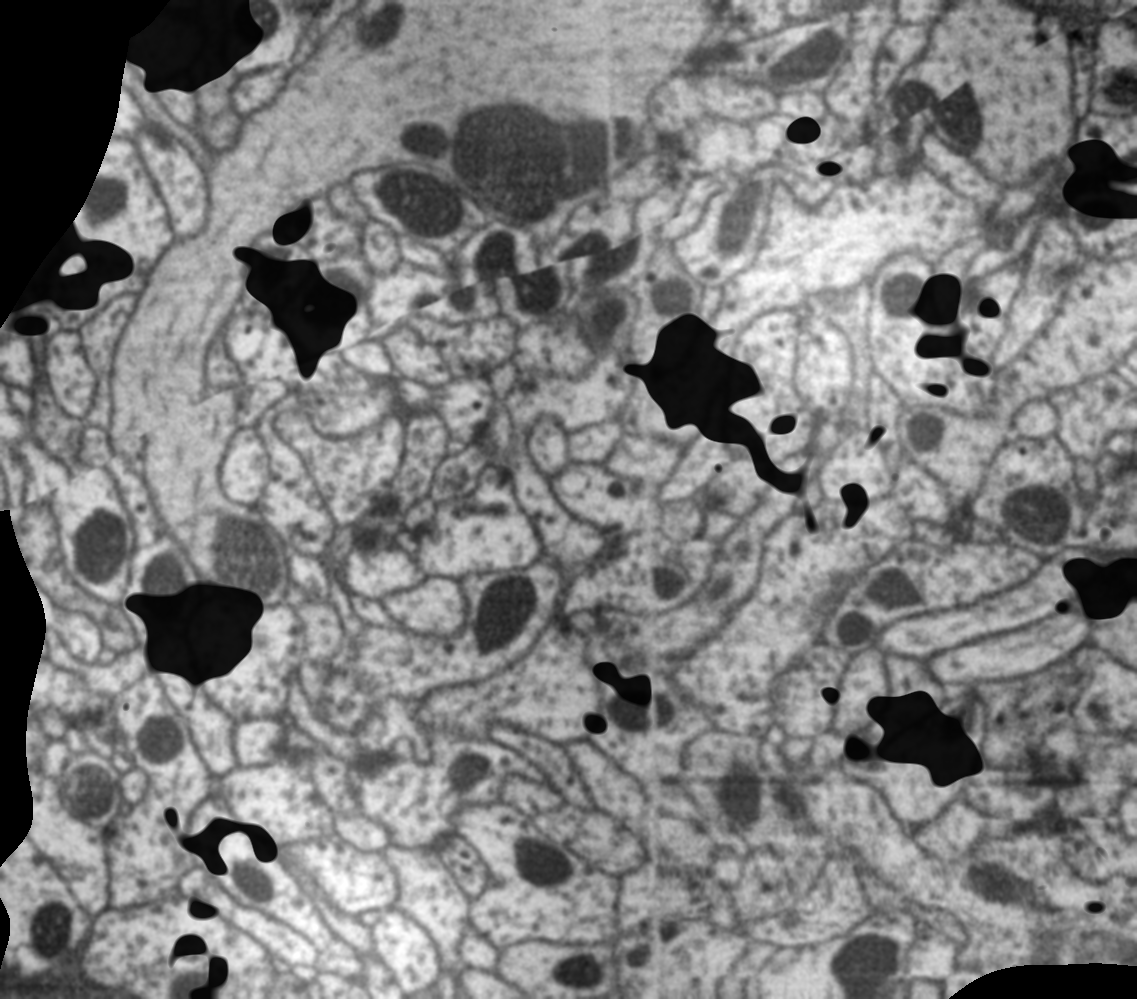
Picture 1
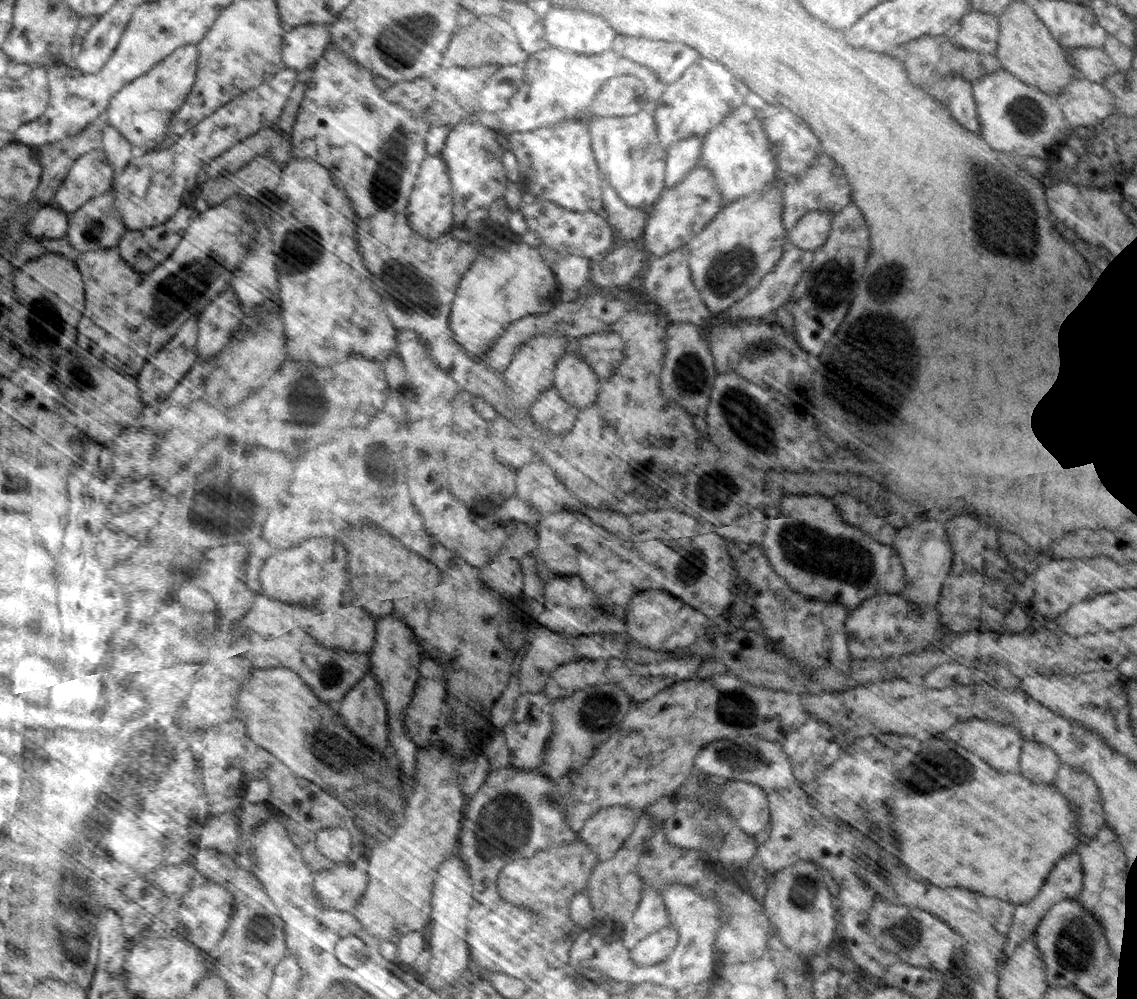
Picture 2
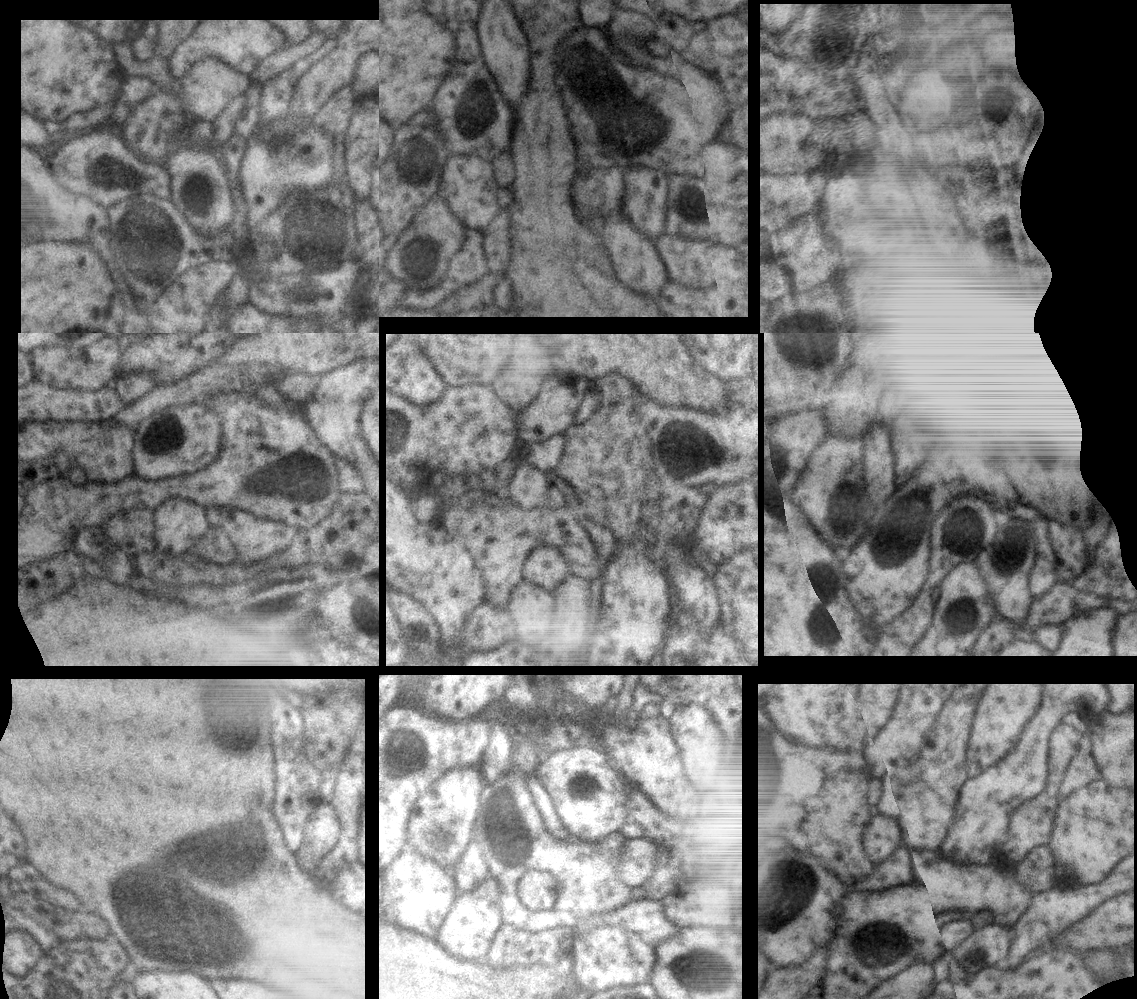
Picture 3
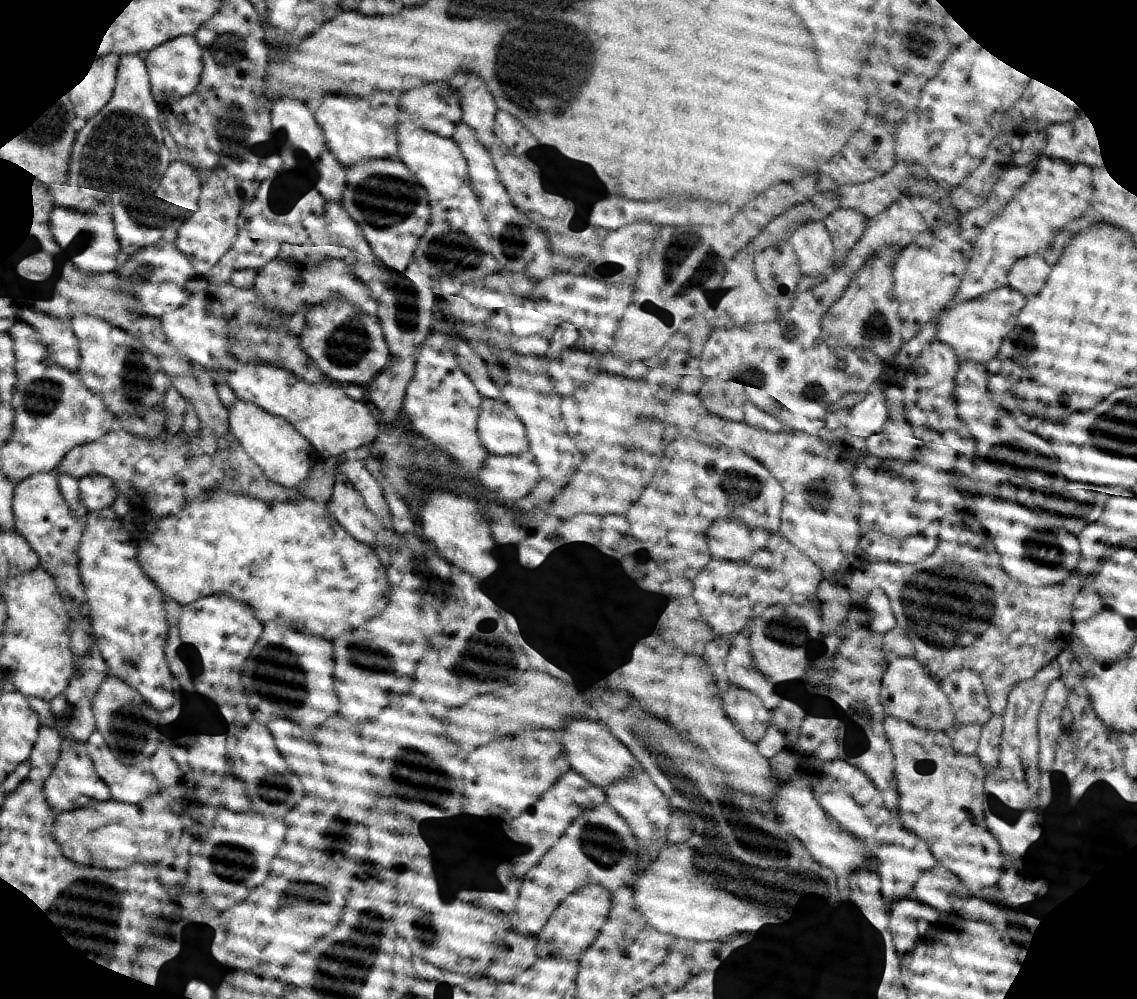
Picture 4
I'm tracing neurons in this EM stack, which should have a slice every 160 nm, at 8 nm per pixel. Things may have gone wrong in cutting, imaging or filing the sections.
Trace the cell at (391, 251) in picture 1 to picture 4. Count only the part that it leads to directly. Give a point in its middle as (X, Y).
(478, 111)

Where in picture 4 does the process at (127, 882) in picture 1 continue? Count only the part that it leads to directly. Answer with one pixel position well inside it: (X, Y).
(53, 412)

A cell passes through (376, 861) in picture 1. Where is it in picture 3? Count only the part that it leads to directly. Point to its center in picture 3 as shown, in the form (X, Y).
(1006, 707)

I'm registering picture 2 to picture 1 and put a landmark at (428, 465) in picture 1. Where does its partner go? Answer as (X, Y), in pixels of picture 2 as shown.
(565, 229)

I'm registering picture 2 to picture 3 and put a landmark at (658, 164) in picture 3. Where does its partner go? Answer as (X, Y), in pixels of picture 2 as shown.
(343, 717)

